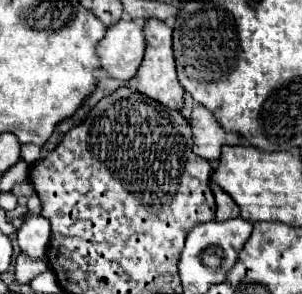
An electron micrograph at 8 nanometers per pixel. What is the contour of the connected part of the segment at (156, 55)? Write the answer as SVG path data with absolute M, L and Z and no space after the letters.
M149 19L143 29L145 29L147 49L145 49L145 59L137 71L137 91L159 101L161 105L165 105L169 109L181 109L185 105L185 101L183 101L185 91L183 91L183 87L177 79L177 73L175 73L175 59L173 59L173 49L171 49L173 29L167 27L159 19Z

